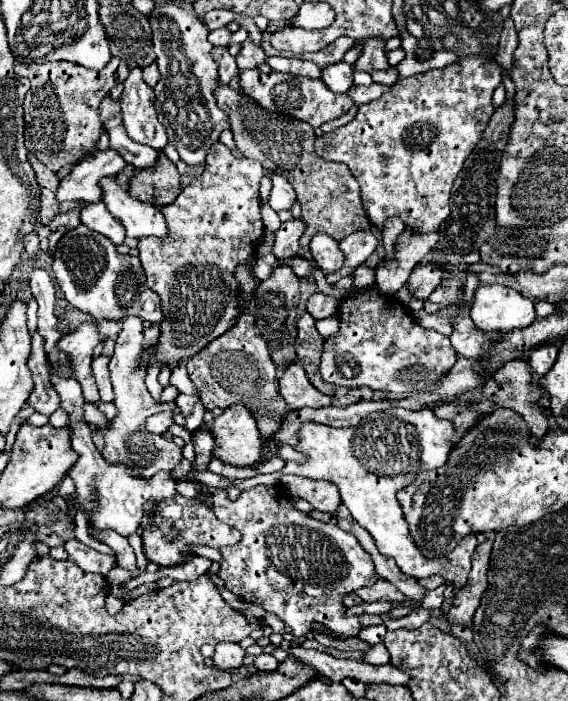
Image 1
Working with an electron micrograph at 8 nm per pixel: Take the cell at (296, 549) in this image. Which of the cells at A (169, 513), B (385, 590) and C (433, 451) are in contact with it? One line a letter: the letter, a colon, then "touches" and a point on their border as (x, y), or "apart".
A: touches (230, 526)
B: touches (367, 586)
C: touches (260, 485)

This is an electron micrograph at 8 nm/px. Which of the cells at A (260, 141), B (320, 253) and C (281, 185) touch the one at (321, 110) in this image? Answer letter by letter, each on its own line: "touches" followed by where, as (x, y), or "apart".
A: touches (276, 111)
B: apart
C: apart

